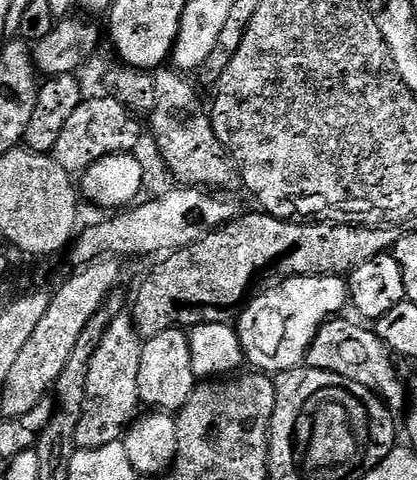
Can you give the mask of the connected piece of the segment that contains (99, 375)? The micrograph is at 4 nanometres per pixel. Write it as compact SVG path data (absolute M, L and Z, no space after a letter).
M129 316L115 317L104 331L88 367L84 407L74 432L74 444L78 449L99 449L123 440L128 426L139 412L137 409L140 409L138 376L143 344L143 338L139 337Z

